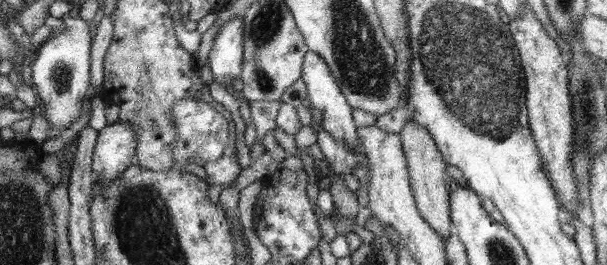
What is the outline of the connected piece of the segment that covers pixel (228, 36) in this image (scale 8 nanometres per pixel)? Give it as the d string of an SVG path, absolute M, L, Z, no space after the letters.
M243 16L228 20L215 36L208 54L215 82L232 84L241 76L241 62L244 62L244 21Z

